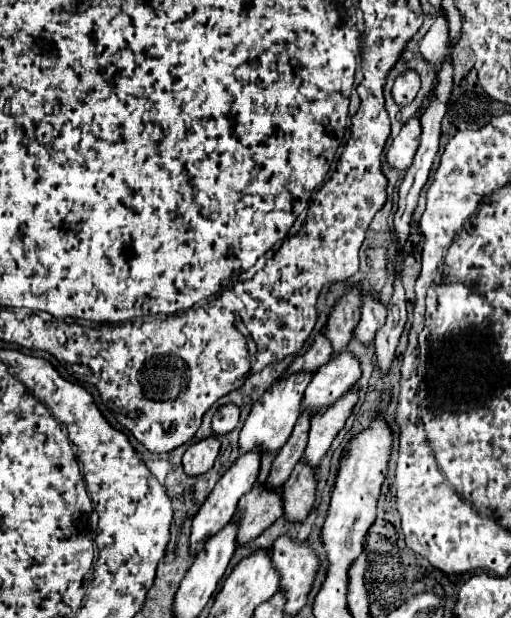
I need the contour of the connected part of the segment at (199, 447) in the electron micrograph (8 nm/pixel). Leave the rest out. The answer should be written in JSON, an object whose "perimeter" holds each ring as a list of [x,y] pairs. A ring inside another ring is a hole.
{"perimeter":[[[215,437],[193,443],[183,455],[185,473],[189,477],[197,477],[197,475],[207,473],[213,467],[217,453],[219,453],[219,441]]]}

